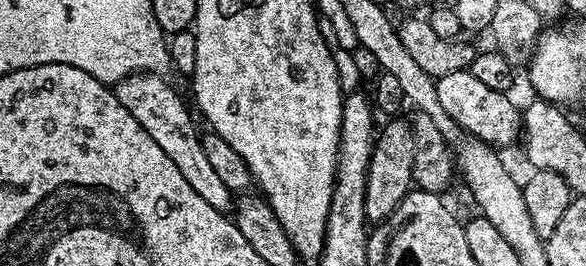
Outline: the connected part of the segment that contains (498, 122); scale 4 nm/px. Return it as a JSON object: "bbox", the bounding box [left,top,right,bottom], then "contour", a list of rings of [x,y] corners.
{"bbox":[436,70,523,148],"contour":[[[469,70],[451,72],[447,76],[436,79],[437,91],[439,92],[439,104],[443,104],[451,120],[459,124],[466,135],[478,138],[494,148],[502,148],[508,142],[513,142],[522,137],[523,114],[512,102],[509,94],[491,92],[475,76],[471,76]]]}

